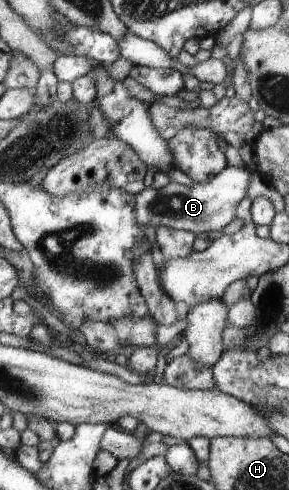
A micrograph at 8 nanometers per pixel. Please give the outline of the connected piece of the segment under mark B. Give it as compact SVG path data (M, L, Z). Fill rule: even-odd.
M227 166L222 172L219 172L215 178L211 178L207 183L194 183L193 186L183 186L177 182L169 182L164 188L153 188L153 186L146 187L137 194L137 205L135 206L135 216L141 228L153 227L155 229L166 227L171 229L180 229L191 232L197 237L207 236L214 237L221 234L221 230L233 222L237 217L235 210L241 203L241 200L247 195L247 188L251 184L251 172L244 166Z

